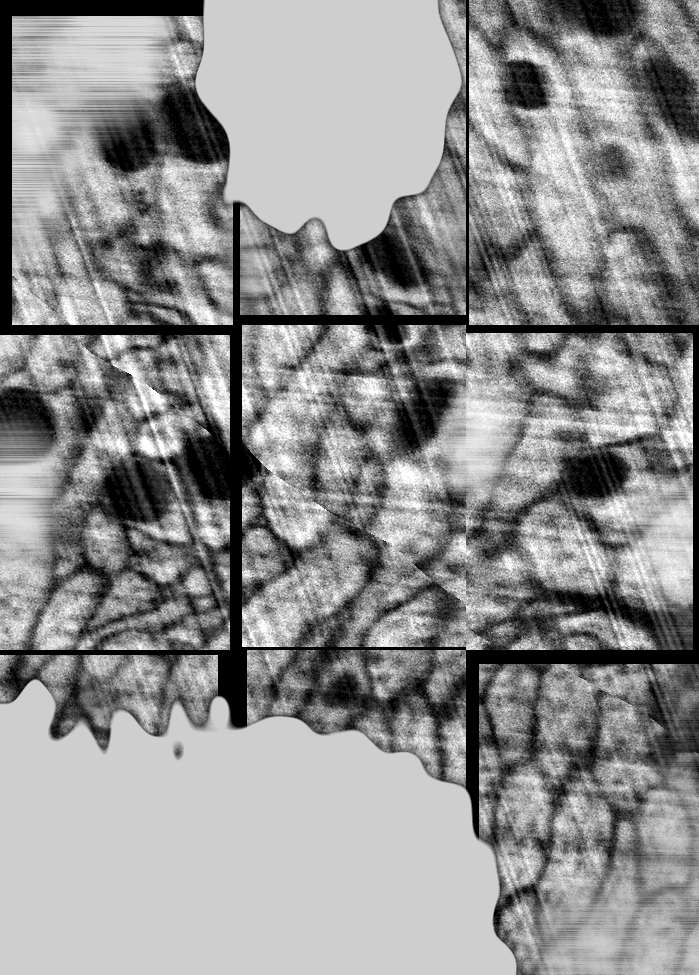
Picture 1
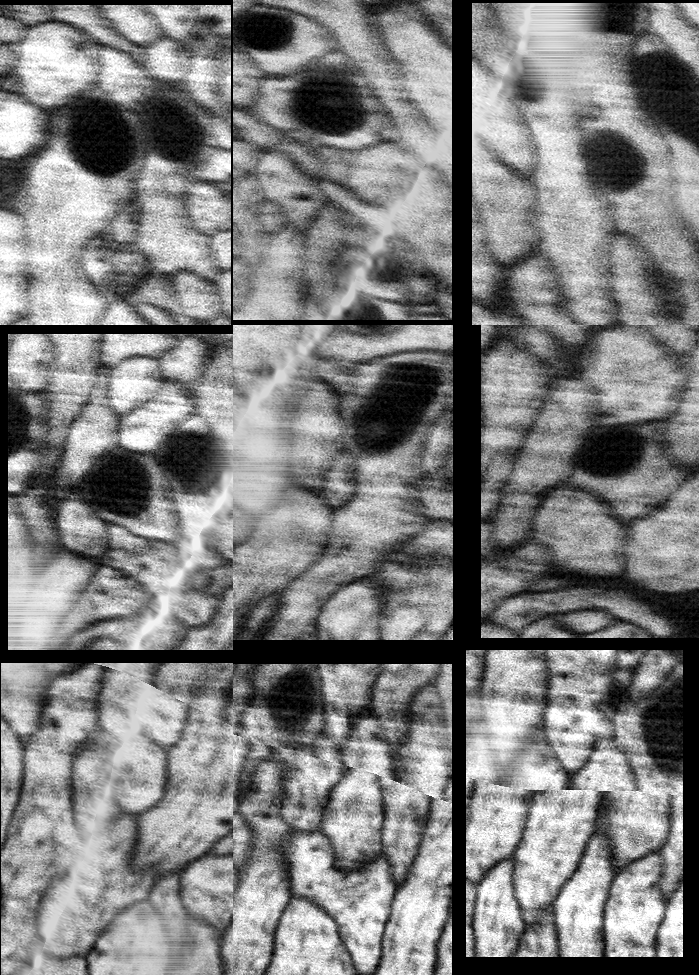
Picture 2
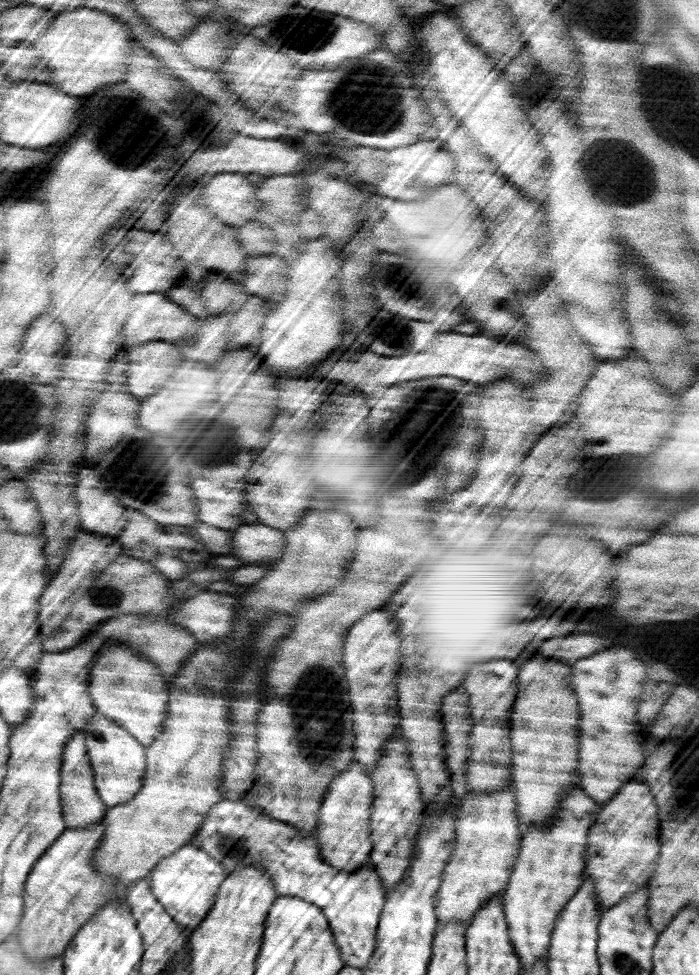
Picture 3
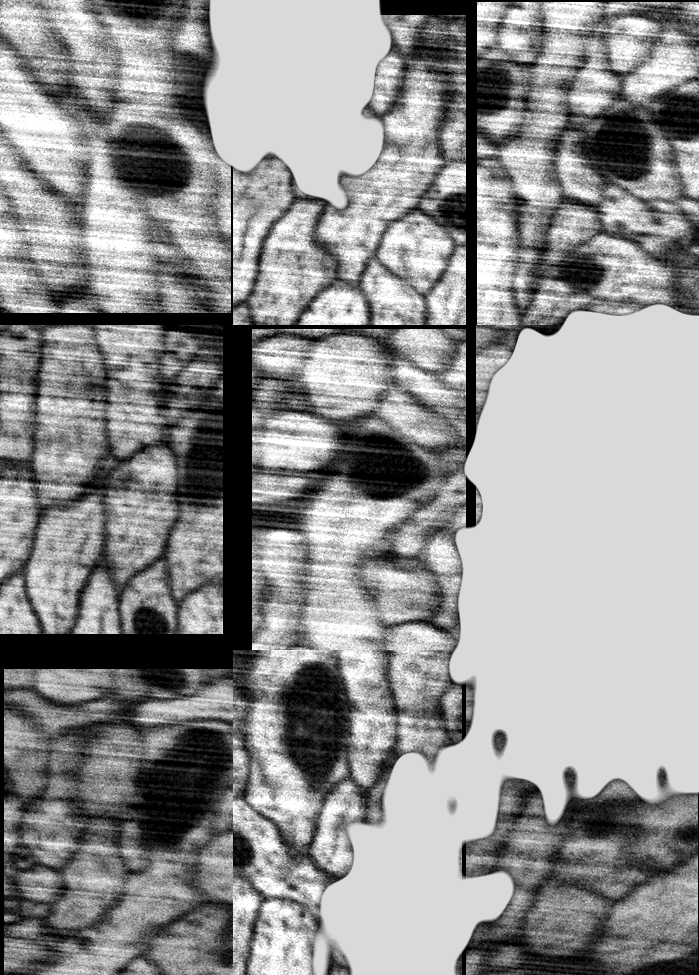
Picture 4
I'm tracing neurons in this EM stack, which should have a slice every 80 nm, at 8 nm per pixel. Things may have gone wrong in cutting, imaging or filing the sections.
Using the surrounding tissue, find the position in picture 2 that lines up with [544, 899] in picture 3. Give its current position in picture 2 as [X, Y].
[550, 876]

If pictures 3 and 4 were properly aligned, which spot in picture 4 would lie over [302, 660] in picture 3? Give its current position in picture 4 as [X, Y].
[297, 659]

